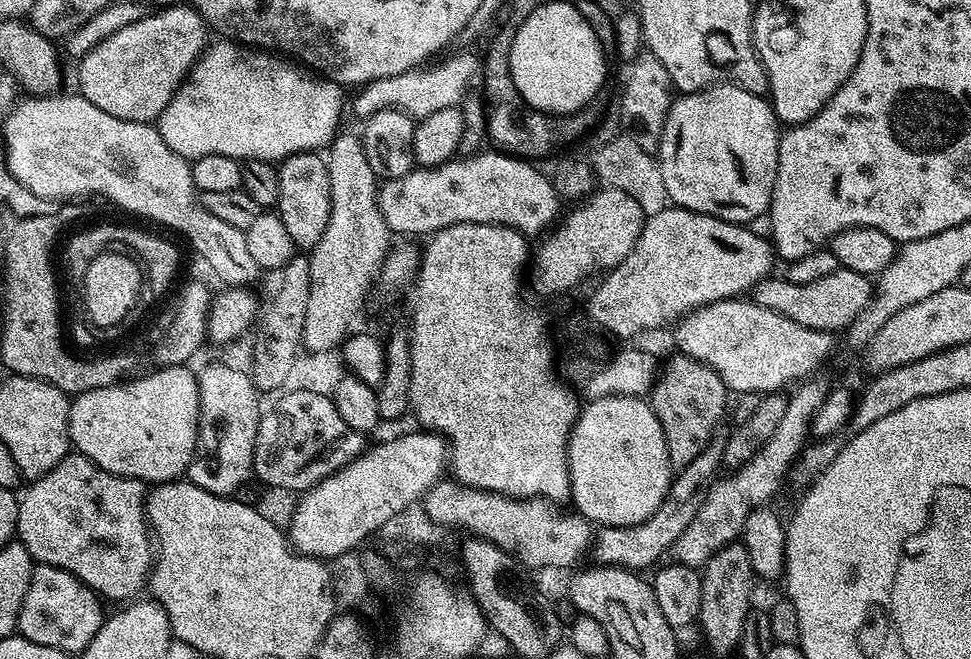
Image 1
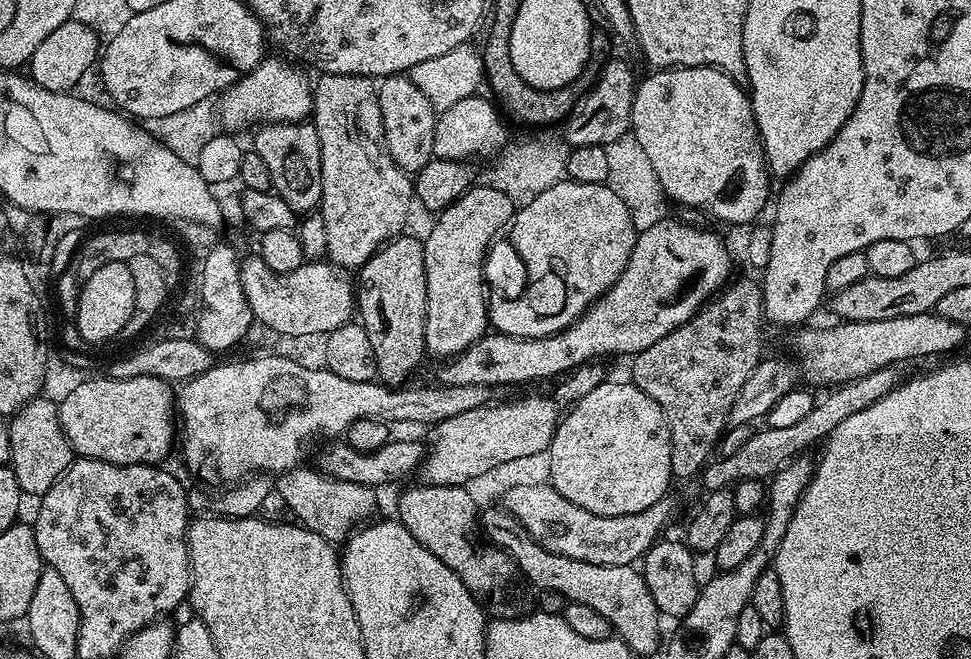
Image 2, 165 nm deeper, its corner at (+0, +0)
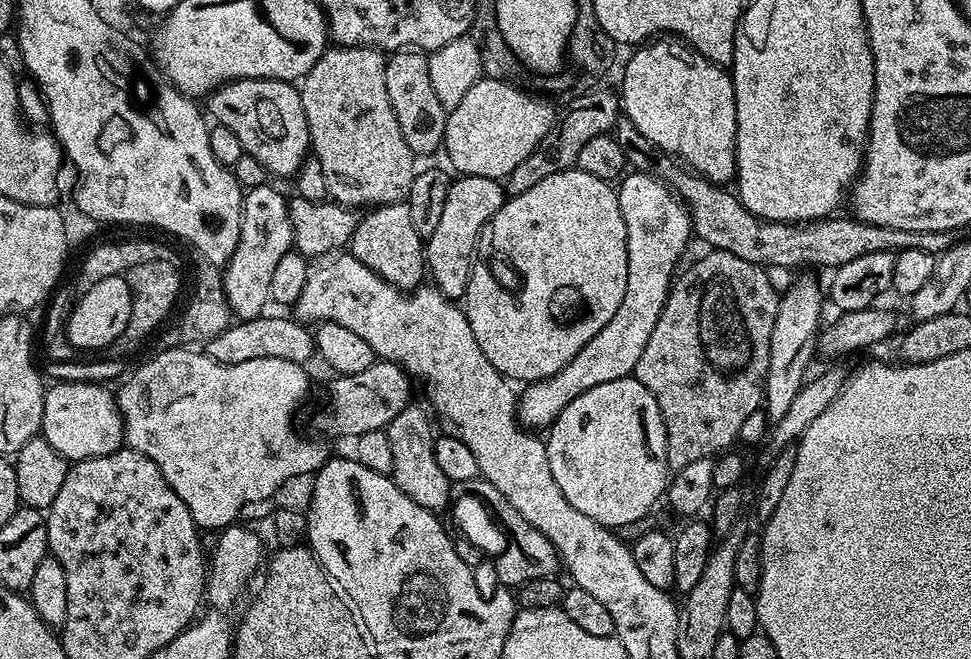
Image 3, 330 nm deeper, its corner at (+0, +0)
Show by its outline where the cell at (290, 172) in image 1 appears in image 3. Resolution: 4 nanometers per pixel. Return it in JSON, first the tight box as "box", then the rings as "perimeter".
{"box":[207,80,310,177],"perimeter":[[[233,80],[220,85],[215,92],[207,97],[207,111],[213,112],[215,123],[234,130],[238,142],[242,142],[247,155],[258,158],[262,166],[268,171],[269,177],[288,176],[295,177],[296,171],[303,166],[304,161],[310,155],[310,141],[308,127],[306,126],[306,114],[302,110],[302,98],[300,89],[295,83],[287,80]]]}

